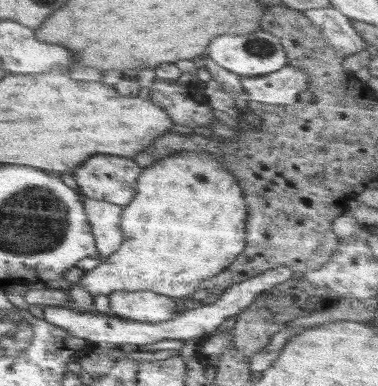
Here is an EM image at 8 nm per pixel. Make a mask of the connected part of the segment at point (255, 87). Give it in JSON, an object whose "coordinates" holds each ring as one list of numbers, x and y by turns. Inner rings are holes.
{"coordinates":[[290,64,264,76,241,76,246,97,260,104,296,103,299,101,298,94,308,89,308,83,310,83,310,76,302,68]]}

